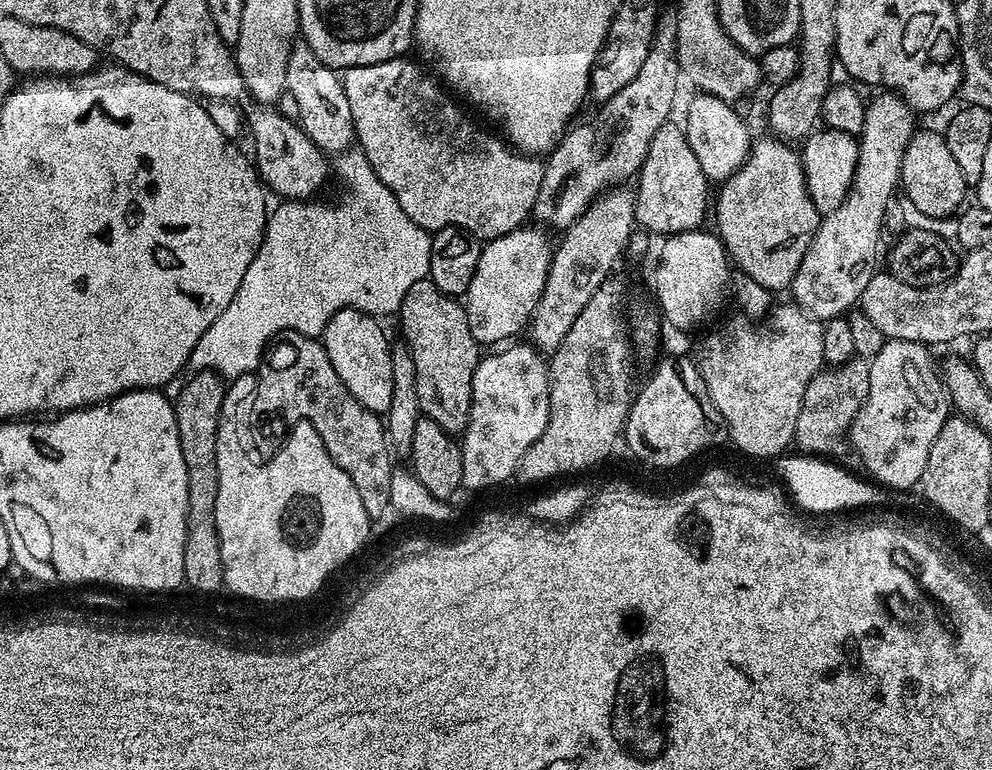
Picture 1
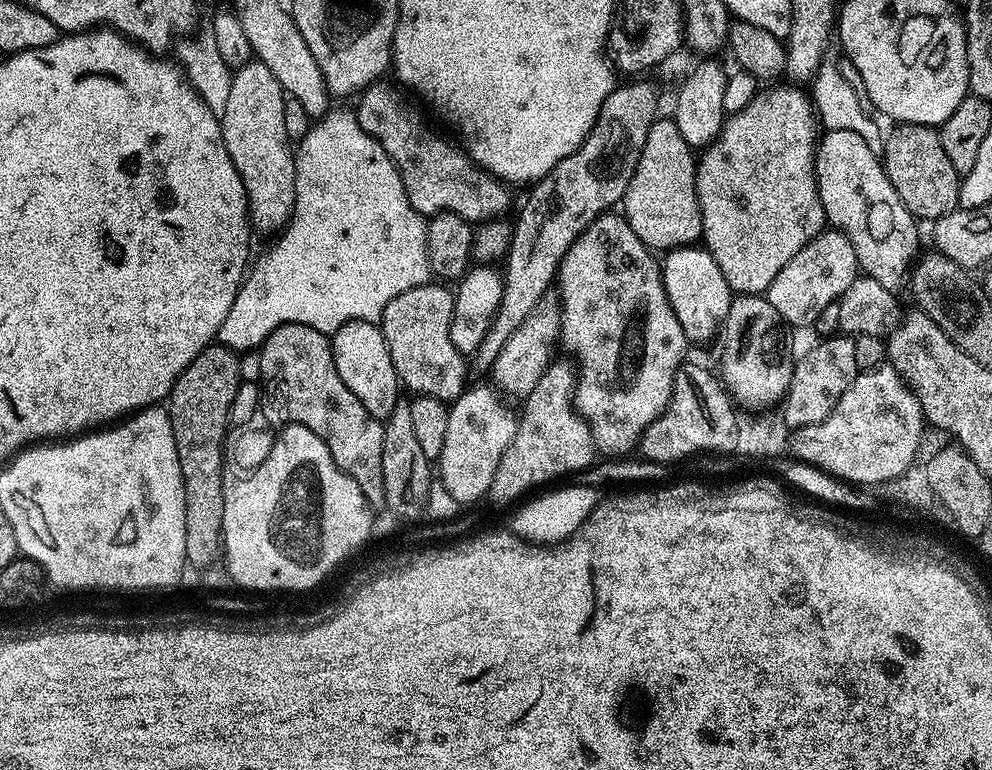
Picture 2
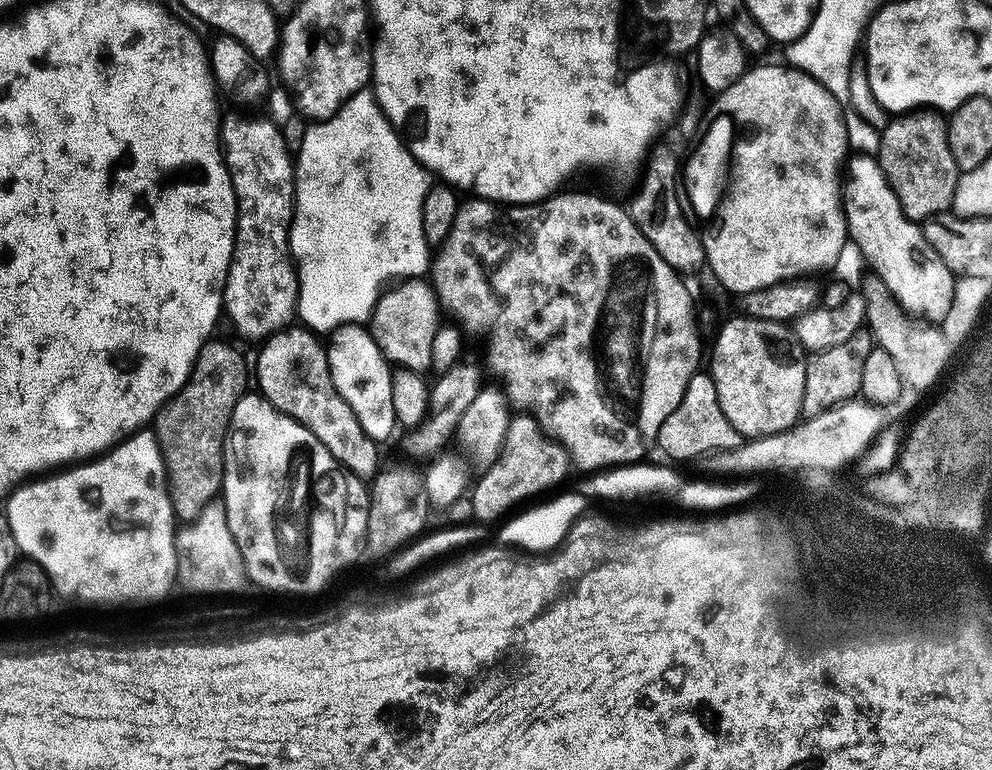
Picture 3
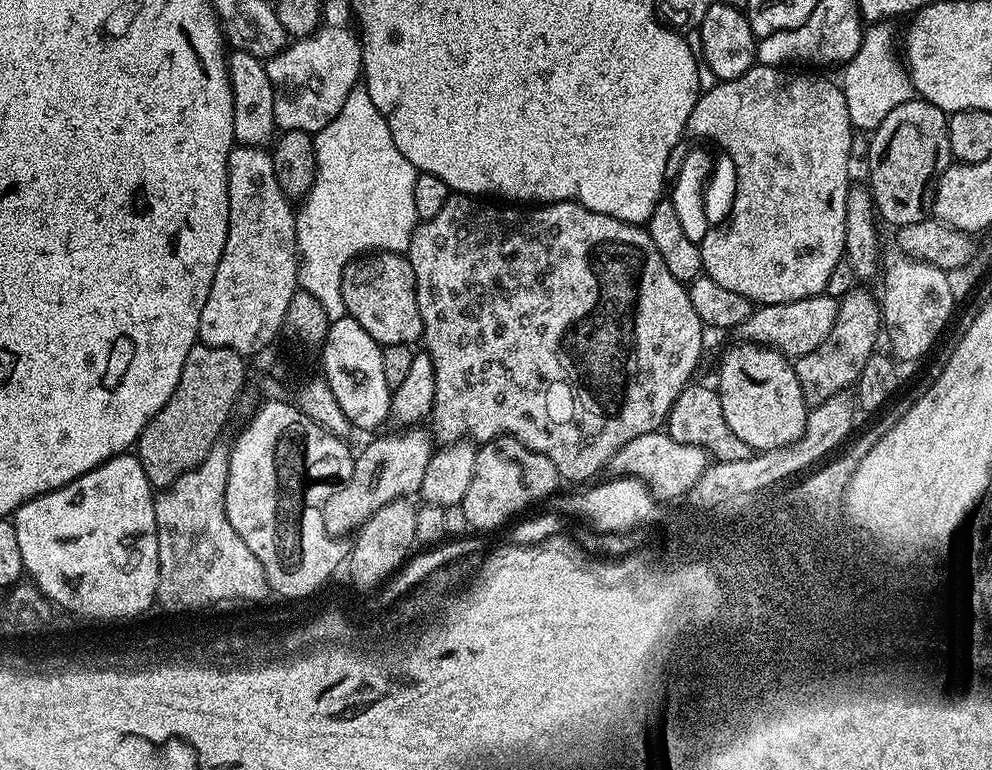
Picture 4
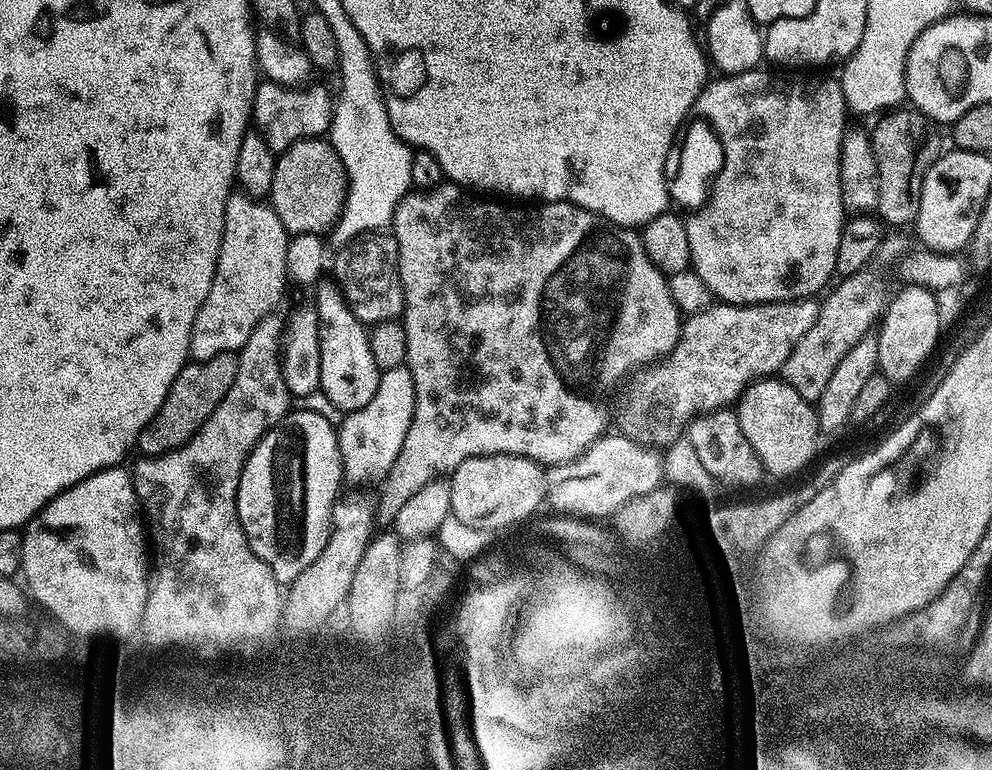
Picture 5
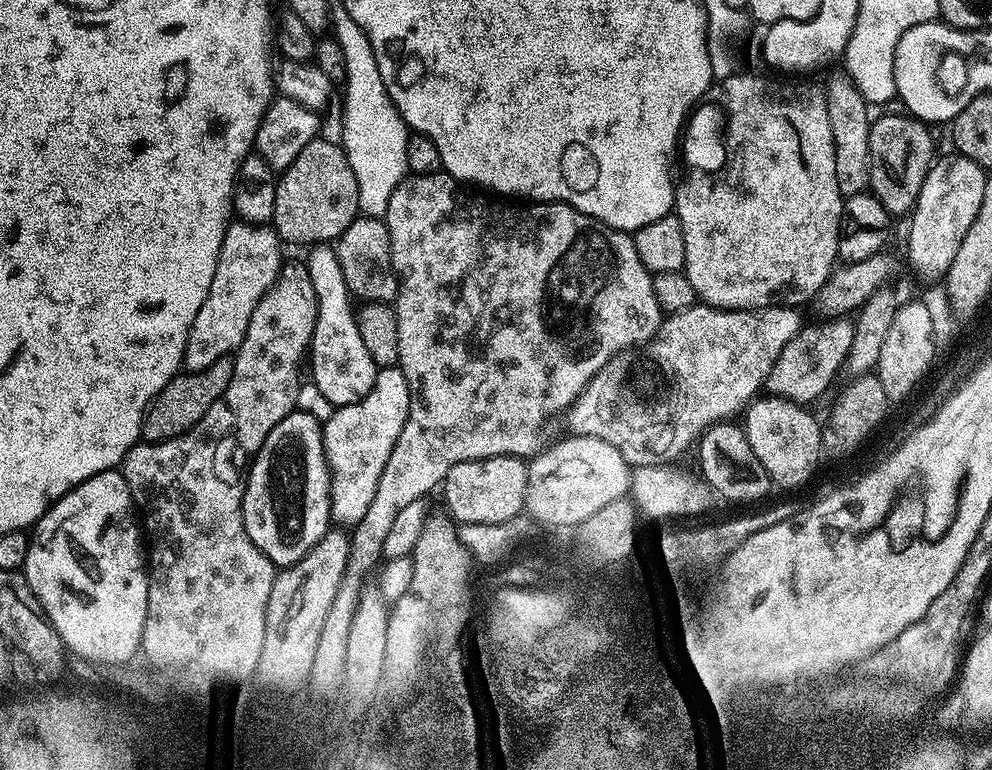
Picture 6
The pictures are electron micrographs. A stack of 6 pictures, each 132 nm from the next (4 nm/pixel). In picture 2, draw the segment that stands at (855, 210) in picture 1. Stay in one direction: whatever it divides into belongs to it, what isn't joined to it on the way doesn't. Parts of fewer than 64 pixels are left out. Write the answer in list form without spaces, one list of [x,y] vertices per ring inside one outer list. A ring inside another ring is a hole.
[[[835,230],[821,231],[819,236],[808,241],[782,270],[778,278],[770,282],[767,290],[768,301],[774,310],[778,310],[785,325],[796,328],[808,328],[824,311],[831,309],[840,299],[840,295],[856,280],[858,265],[854,246],[843,232]]]

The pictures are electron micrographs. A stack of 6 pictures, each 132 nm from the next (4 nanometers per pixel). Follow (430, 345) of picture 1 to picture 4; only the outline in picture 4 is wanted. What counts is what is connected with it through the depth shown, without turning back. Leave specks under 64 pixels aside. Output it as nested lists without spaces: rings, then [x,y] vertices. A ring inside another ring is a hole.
[[[370,252],[351,260],[342,274],[342,300],[347,315],[352,316],[381,346],[415,345],[423,337],[422,314],[418,314],[418,298],[414,270],[407,255],[398,252]]]

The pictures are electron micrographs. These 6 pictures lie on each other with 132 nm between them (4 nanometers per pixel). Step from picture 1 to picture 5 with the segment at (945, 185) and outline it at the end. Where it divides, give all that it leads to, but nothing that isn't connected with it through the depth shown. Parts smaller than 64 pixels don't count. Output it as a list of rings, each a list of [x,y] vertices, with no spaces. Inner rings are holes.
[[[908,106],[889,111],[877,120],[880,121],[877,122],[876,129],[871,129],[870,132],[874,158],[878,162],[878,206],[876,212],[884,224],[886,222],[888,224],[915,225],[926,170],[930,170],[930,166],[934,166],[936,159],[942,155],[941,129],[928,117],[923,116],[921,112]]]

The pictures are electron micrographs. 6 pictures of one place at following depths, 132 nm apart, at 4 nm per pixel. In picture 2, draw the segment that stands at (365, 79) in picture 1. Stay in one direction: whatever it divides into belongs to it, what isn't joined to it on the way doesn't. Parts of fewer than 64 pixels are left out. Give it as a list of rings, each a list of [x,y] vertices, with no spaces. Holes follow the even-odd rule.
[[[385,82],[369,84],[359,93],[360,105],[354,108],[364,130],[380,141],[394,162],[410,198],[410,206],[431,218],[438,212],[453,212],[469,222],[486,222],[499,217],[508,208],[508,192],[501,181],[477,167],[458,148],[435,136],[424,120]]]

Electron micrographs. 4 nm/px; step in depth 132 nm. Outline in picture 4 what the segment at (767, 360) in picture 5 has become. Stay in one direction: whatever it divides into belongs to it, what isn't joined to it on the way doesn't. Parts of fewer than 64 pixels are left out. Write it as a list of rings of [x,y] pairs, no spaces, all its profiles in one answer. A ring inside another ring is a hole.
[[[821,294],[802,298],[785,304],[765,304],[757,307],[739,326],[739,335],[753,344],[763,344],[765,348],[777,348],[789,358],[802,354],[810,354],[822,342],[826,342],[826,334],[834,330],[834,322],[840,313],[840,300]]]

